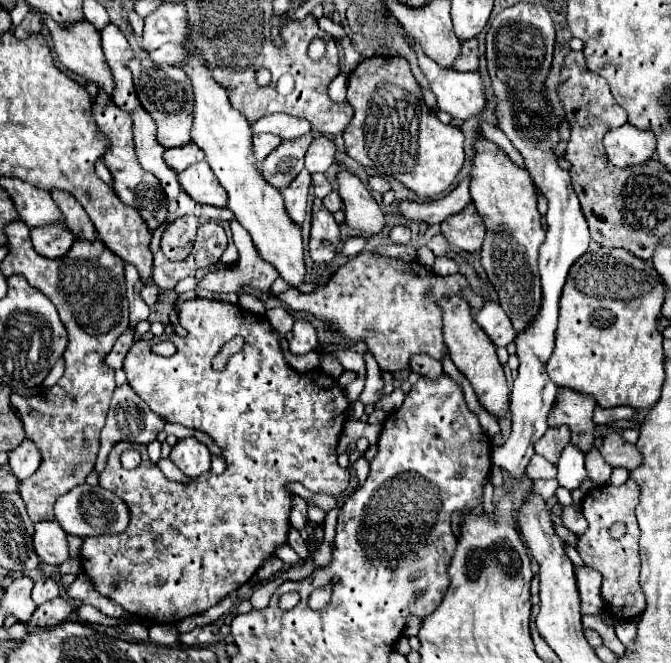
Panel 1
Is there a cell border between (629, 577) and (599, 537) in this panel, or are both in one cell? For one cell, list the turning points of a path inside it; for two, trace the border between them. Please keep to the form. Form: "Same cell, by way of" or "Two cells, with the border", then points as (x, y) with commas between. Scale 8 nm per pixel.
Same cell, by way of (613, 561)

